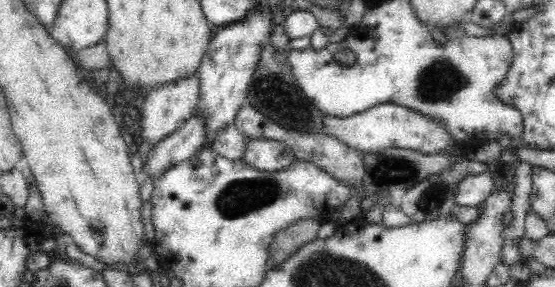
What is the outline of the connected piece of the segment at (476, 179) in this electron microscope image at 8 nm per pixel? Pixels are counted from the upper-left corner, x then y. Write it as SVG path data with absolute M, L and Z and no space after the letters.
M491 170L465 176L461 179L461 183L457 183L455 203L463 207L482 206L484 201L491 195L493 187L495 187L495 179L491 174Z

